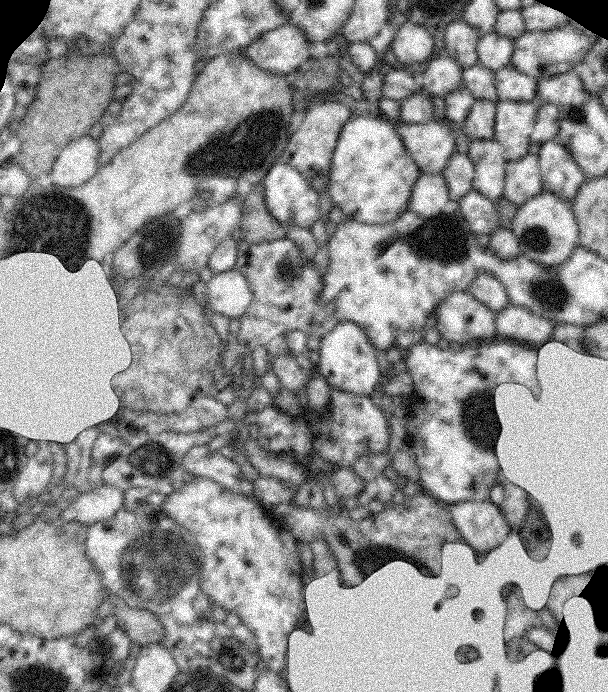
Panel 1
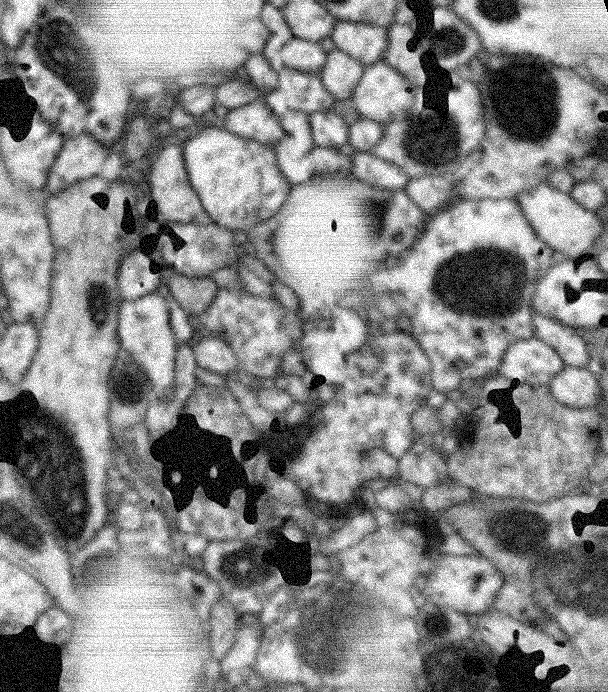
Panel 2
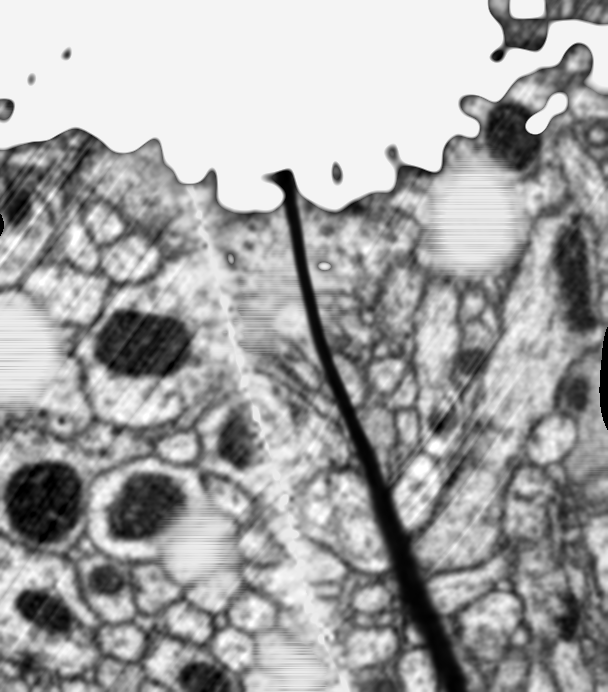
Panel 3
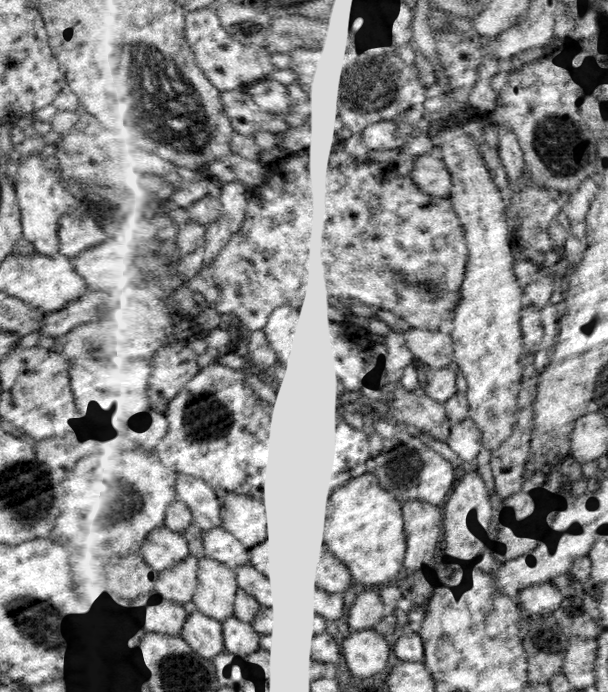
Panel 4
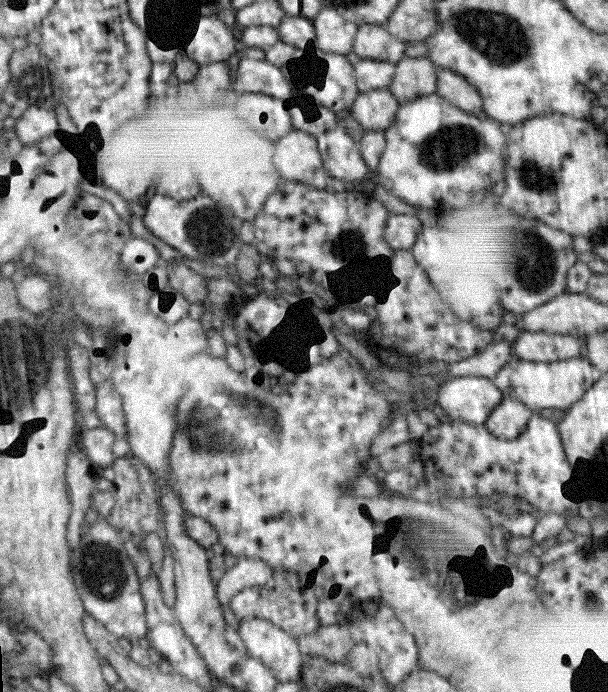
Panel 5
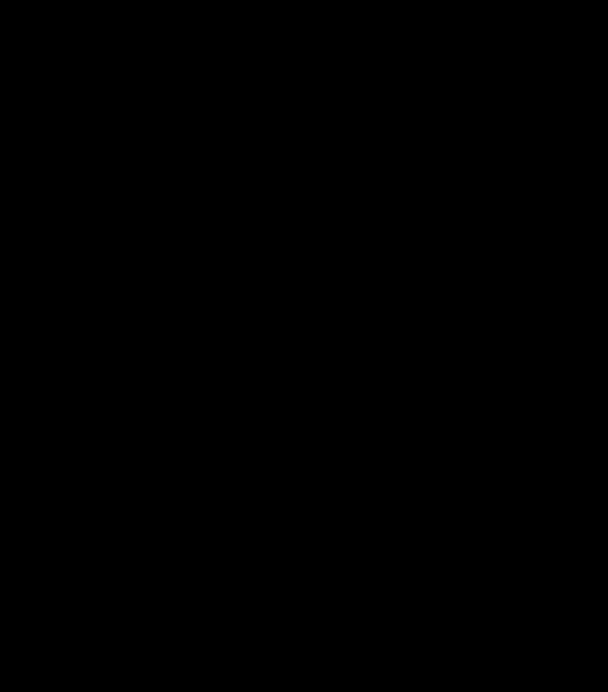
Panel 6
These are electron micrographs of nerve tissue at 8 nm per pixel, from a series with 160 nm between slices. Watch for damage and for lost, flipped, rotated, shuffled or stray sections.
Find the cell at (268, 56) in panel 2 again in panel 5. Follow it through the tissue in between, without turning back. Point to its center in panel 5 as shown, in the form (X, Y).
(298, 33)

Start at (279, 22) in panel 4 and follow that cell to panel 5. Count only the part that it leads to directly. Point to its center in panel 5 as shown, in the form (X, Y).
(331, 642)

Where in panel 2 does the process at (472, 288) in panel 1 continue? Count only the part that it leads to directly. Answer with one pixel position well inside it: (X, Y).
(378, 173)

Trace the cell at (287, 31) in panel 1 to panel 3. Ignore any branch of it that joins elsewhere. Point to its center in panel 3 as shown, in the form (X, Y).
(446, 593)

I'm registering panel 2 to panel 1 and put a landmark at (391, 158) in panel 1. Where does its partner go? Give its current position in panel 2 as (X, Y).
(250, 147)

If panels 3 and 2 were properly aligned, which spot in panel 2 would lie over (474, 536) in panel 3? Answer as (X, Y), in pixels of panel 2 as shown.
(60, 236)

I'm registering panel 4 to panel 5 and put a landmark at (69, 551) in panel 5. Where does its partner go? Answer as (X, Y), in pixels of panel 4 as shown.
(599, 176)

